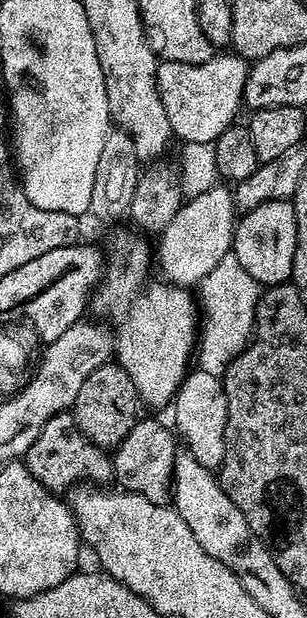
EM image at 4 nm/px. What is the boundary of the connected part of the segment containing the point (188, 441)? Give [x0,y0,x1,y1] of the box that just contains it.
[174,368,229,471]

